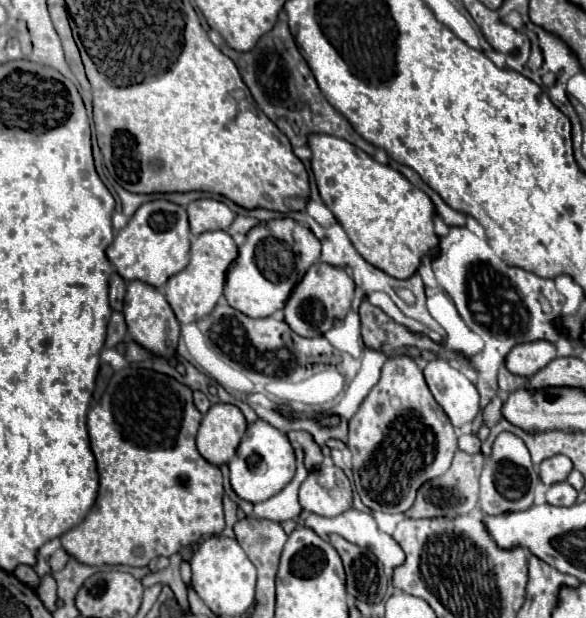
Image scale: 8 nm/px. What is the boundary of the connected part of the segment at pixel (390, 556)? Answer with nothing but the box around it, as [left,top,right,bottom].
[305,509,405,567]

